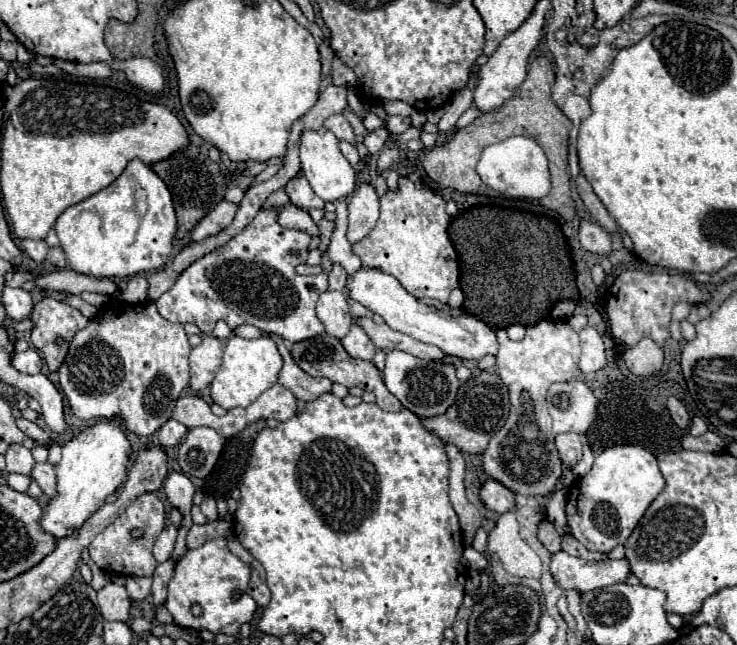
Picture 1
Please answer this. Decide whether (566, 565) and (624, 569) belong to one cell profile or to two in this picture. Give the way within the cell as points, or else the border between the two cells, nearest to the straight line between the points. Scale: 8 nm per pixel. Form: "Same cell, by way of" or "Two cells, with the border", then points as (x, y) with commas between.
Same cell, by way of (590, 572), (609, 570)

